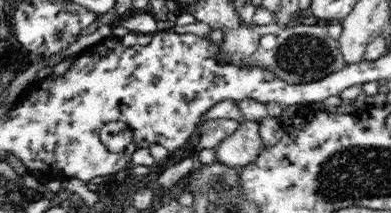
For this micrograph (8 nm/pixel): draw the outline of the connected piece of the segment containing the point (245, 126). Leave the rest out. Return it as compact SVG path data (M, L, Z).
M245 122L216 148L216 159L227 165L245 167L263 155L267 147L260 133L260 125Z

